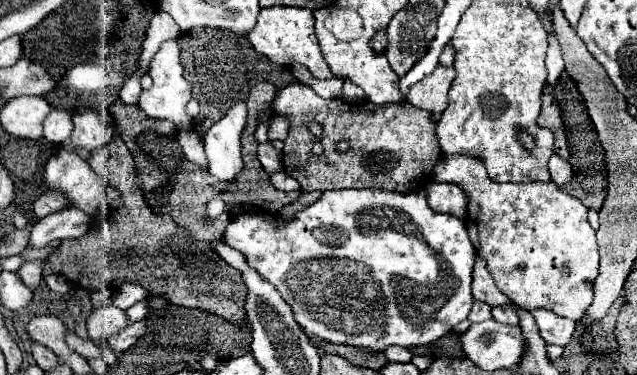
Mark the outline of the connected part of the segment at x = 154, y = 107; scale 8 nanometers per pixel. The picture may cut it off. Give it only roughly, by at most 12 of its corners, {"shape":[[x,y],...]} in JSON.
{"shape":[[167,40],[153,56],[153,86],[137,106],[151,118],[191,128],[185,104],[183,76],[179,42]]}

